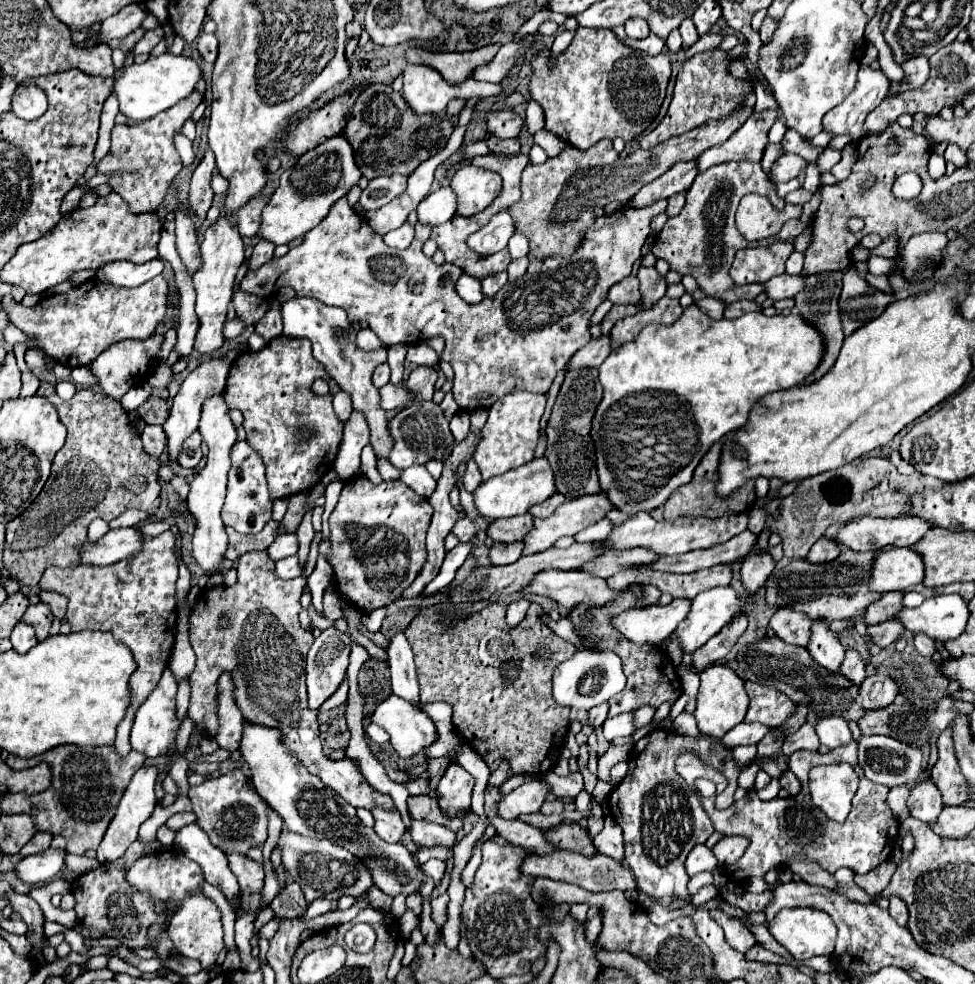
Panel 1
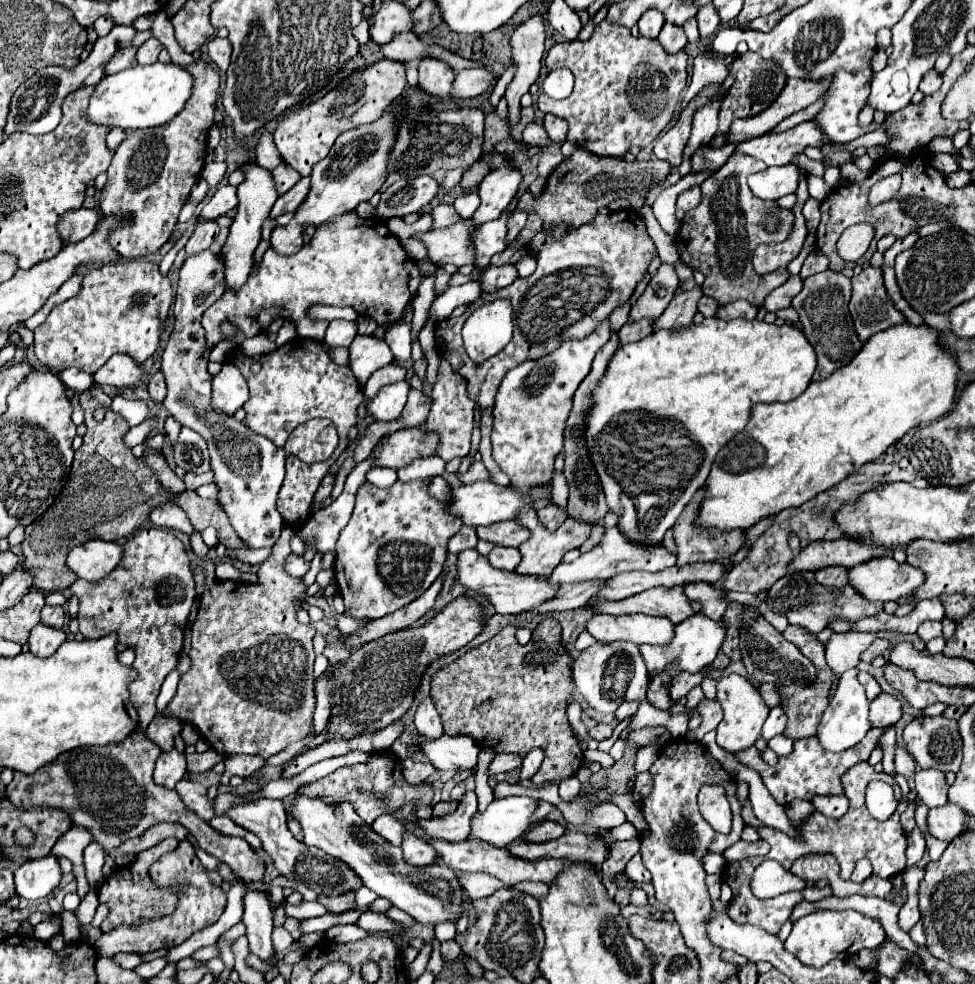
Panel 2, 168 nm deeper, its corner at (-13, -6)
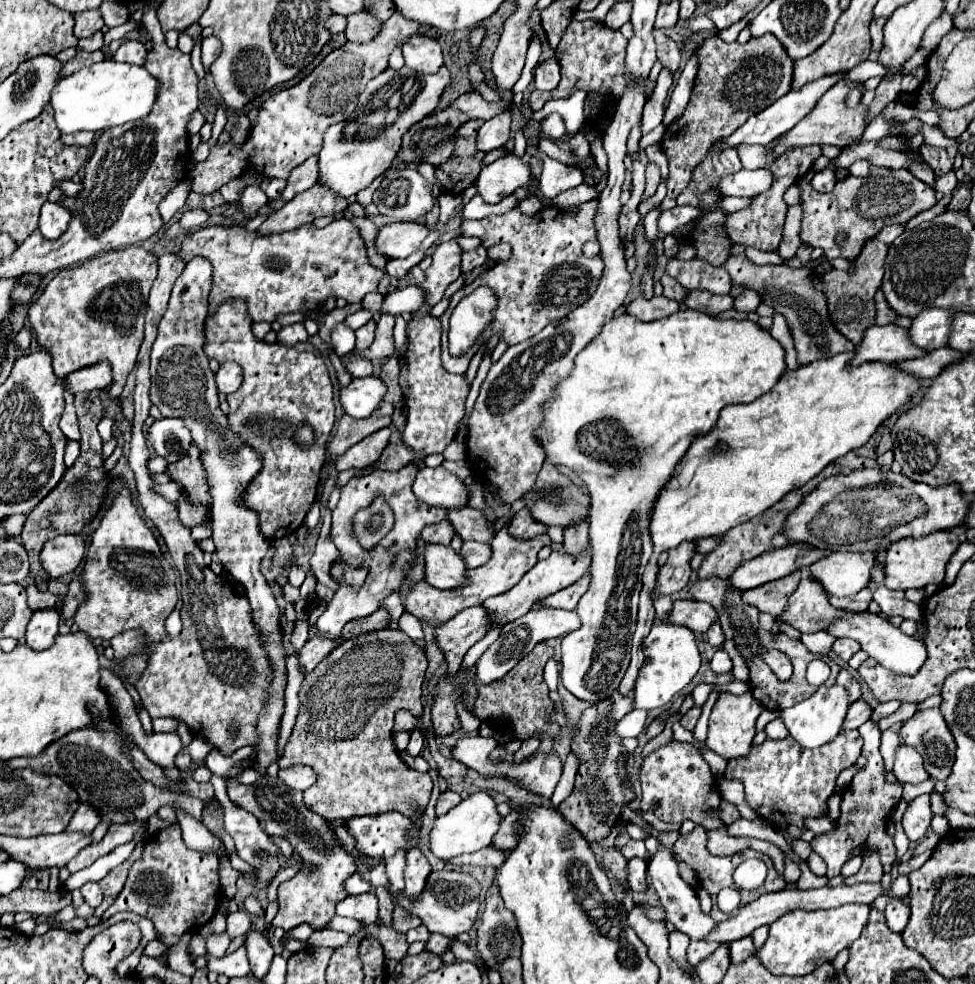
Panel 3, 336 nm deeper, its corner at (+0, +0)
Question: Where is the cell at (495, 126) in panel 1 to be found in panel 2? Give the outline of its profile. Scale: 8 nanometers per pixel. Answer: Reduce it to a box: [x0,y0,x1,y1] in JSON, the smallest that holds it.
[524,123,550,147]

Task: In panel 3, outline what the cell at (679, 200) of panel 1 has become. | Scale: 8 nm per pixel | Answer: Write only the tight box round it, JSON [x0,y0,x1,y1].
[663,35,793,197]

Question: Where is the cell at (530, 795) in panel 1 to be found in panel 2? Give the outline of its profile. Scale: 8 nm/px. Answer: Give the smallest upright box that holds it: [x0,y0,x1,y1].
[468,797,538,847]

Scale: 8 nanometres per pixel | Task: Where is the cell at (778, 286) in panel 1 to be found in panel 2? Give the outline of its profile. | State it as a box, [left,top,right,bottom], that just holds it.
[762,275,802,313]

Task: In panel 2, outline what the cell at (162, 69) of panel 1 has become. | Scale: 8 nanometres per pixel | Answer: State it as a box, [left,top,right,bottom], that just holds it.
[86,63,192,131]

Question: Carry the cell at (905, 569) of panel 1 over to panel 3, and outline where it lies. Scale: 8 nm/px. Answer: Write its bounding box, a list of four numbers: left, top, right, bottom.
[809,553,873,597]

